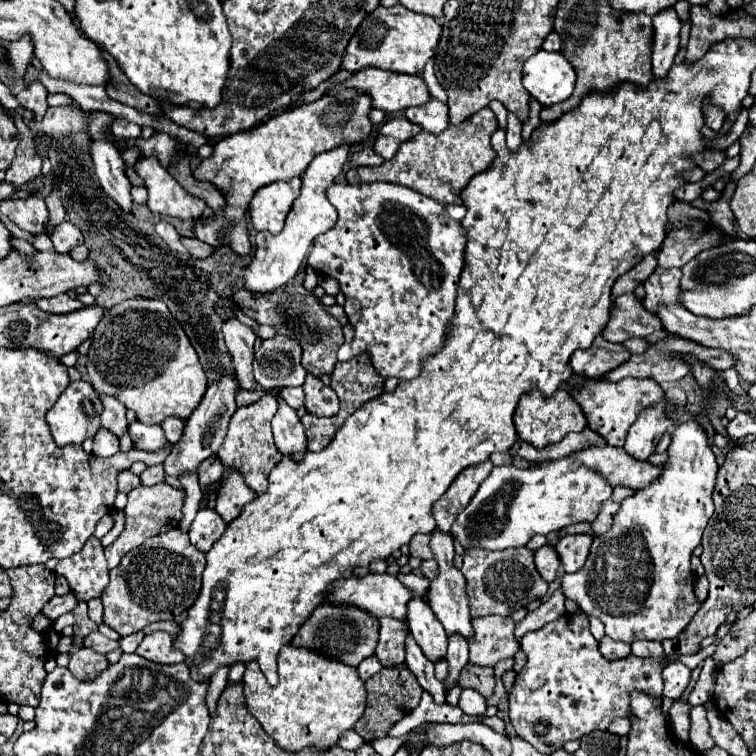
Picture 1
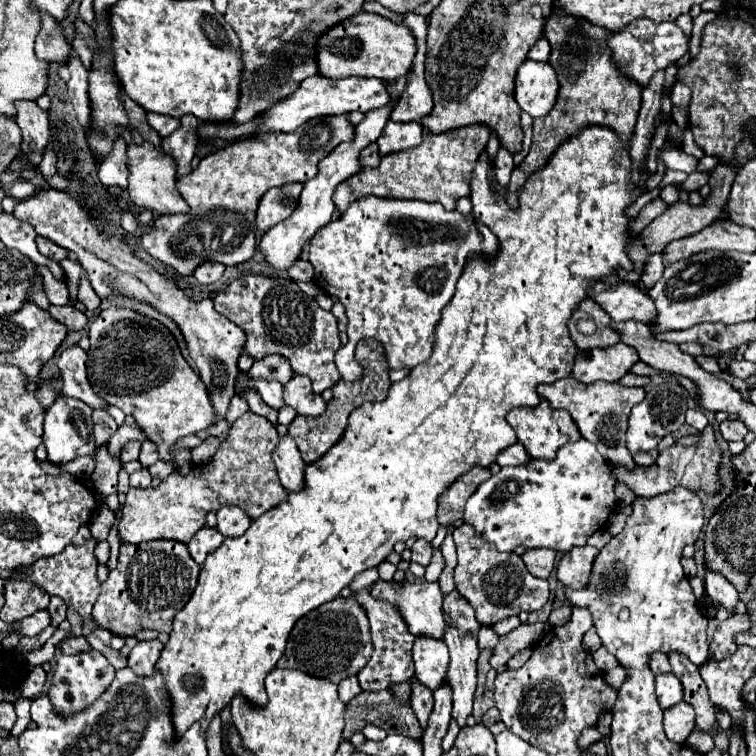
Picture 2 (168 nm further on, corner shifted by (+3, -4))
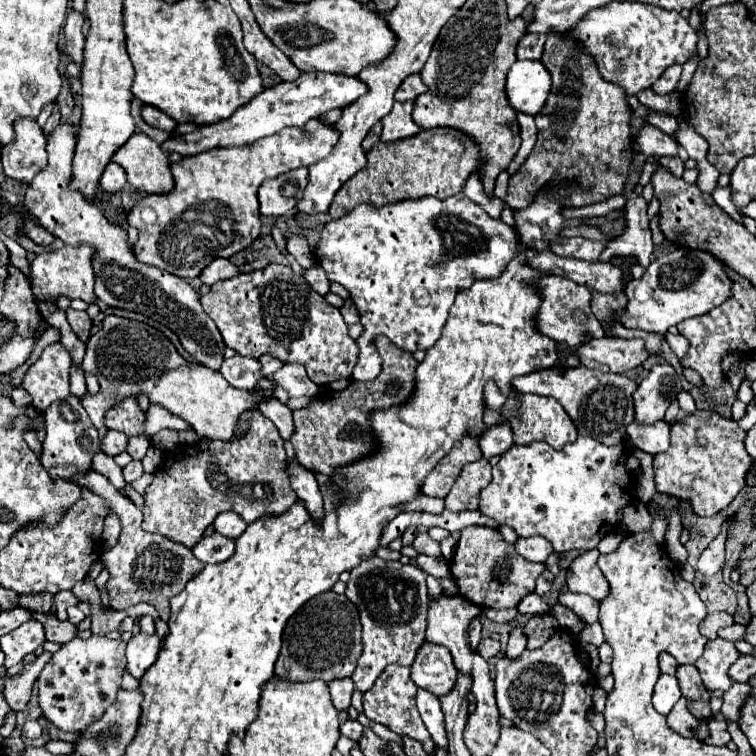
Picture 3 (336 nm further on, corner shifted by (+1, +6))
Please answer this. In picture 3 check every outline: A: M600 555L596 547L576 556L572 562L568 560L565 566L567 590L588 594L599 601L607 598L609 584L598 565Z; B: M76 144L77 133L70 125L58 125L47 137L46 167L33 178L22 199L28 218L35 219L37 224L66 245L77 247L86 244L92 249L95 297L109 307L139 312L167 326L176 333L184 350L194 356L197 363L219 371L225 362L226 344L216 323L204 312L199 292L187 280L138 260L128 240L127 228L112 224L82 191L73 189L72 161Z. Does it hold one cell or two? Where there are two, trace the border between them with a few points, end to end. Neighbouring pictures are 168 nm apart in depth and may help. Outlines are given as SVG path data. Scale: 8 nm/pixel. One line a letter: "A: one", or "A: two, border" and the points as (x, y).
A: one
B: one

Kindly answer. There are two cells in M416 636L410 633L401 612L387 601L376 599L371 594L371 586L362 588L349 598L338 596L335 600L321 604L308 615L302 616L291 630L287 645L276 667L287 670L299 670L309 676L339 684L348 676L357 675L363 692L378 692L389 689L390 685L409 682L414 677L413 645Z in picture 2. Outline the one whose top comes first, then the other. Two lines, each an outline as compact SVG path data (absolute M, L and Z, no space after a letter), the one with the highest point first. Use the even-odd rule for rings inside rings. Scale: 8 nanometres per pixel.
M371 586L358 590L353 596L358 601L358 604L364 608L373 645L370 660L357 674L360 689L366 693L378 692L389 689L390 685L396 683L409 682L414 677L412 649L416 636L410 633L401 612L387 603L387 601L376 599L371 594Z
M339 595L335 600L321 604L319 608L314 608L297 621L276 667L299 670L337 685L344 678L357 675L370 660L372 651L370 628L364 608L353 595L349 598Z

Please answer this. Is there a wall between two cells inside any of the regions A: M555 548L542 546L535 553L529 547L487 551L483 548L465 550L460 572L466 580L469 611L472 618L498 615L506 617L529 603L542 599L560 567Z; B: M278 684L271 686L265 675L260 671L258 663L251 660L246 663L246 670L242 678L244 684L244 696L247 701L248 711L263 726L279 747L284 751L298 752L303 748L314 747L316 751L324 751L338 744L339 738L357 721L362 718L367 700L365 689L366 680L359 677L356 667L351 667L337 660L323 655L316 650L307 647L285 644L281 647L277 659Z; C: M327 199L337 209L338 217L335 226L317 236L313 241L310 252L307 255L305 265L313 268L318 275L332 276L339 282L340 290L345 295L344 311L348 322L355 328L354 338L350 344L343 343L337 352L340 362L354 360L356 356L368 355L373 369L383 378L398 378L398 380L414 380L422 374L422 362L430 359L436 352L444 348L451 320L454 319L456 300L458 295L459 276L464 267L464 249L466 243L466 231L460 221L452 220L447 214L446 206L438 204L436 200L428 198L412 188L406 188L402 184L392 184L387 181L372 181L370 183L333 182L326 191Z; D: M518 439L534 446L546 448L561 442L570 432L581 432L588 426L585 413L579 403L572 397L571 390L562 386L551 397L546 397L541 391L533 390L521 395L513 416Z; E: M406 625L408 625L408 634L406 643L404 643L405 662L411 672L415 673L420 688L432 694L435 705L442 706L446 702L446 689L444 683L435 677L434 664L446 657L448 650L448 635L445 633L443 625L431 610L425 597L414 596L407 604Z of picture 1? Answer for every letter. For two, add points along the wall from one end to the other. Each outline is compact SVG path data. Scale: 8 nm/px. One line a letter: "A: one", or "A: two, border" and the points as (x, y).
A: two, border (534, 553), (534, 566), (548, 583)
B: one
C: one
D: one
E: two, border (409, 629), (412, 638), (420, 647), (422, 653), (432, 663)

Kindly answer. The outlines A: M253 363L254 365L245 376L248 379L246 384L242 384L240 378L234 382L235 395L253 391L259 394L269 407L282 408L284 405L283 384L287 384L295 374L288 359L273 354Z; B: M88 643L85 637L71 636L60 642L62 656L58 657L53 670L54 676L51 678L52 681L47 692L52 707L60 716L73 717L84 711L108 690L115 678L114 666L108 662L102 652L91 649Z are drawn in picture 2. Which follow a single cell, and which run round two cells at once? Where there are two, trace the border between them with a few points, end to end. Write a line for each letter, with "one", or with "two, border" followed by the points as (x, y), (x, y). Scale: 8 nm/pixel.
A: two, border (248, 374), (255, 378), (273, 379), (282, 385)
B: two, border (90, 649), (79, 653), (62, 655)

